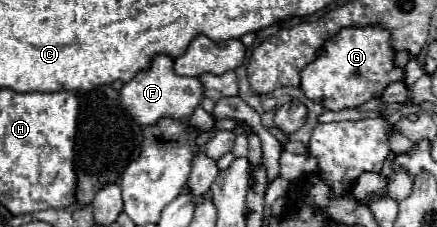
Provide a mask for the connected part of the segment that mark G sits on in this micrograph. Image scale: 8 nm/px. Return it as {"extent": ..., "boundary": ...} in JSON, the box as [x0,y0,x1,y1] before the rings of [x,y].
{"extent":[301,26,405,110],"boundary":[[[347,26],[341,28],[333,38],[329,38],[317,52],[317,58],[307,64],[301,70],[301,92],[313,100],[313,102],[321,102],[321,106],[325,106],[325,110],[345,110],[345,108],[357,108],[363,106],[365,102],[369,102],[371,98],[379,98],[385,90],[385,86],[393,84],[393,82],[403,82],[405,80],[405,70],[395,66],[395,50],[391,46],[391,34],[389,30],[385,30],[383,26]]]}

